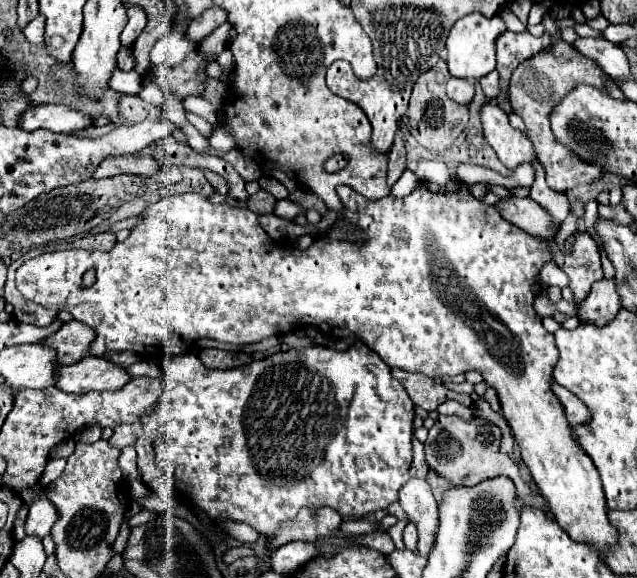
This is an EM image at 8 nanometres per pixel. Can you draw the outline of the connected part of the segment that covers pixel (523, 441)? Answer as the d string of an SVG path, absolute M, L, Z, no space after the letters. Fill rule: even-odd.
M453 178L447 186L437 186L437 184L421 182L405 198L391 198L391 196L387 196L387 198L381 198L381 200L367 200L361 194L357 194L355 190L349 190L349 186L337 186L337 196L345 204L345 210L342 212L343 216L348 221L350 219L350 222L363 232L365 244L361 246L361 250L357 246L353 246L351 242L347 242L347 238L341 232L329 232L329 234L323 234L323 236L315 238L313 244L307 250L299 250L293 244L279 244L279 242L275 242L261 228L259 216L255 212L251 212L249 208L233 208L227 202L213 204L203 194L177 194L177 196L159 200L157 204L151 204L141 214L141 220L133 226L131 234L123 242L117 242L109 252L59 250L59 252L49 252L49 254L25 260L19 266L19 270L17 270L17 290L23 296L27 294L29 300L33 300L33 302L37 302L37 304L41 304L45 308L67 310L67 312L71 312L71 316L75 320L91 326L91 330L95 332L95 340L89 346L89 354L93 354L93 356L103 356L109 350L133 350L139 356L149 356L149 358L177 356L177 354L189 352L193 342L197 342L201 338L211 338L211 340L229 342L229 344L253 344L253 342L261 342L263 338L269 338L273 334L285 336L289 332L295 332L295 330L299 330L303 326L313 324L323 334L333 336L333 338L351 338L351 336L355 336L359 342L367 344L373 352L377 352L379 358L387 366L391 366L391 368L419 372L419 374L425 374L429 378L435 378L435 376L457 376L457 374L465 374L469 370L477 370L477 372L483 374L485 382L497 390L497 396L499 396L505 420L511 426L511 432L513 432L513 436L515 436L515 440L519 444L521 458L529 466L531 476L533 476L533 480L537 484L539 496L547 502L547 506L553 512L557 524L571 536L571 540L575 540L579 544L587 544L587 546L595 548L599 554L605 554L611 548L615 548L617 540L619 540L619 534L617 534L615 526L607 518L607 504L605 504L599 472L595 470L591 458L581 450L581 446L577 446L575 438L569 432L571 426L569 426L569 422L567 422L567 418L563 414L563 406L557 400L557 396L551 392L551 372L553 372L553 366L557 364L559 350L555 346L553 334L549 334L543 328L541 316L537 316L535 310L533 310L535 296L531 292L533 278L539 274L541 266L547 260L551 260L549 250L545 250L541 246L541 240L529 236L525 230L521 230L521 228L509 224L507 220L503 220L495 206L483 206L477 198L473 198L469 194L467 184L463 184L457 178ZM89 268L97 270L97 280L95 280L93 286L85 288L81 276Z

